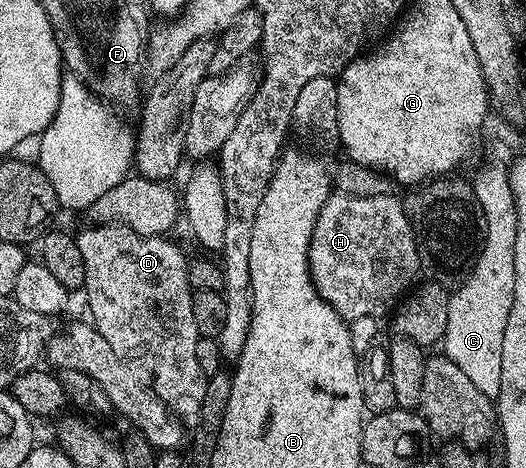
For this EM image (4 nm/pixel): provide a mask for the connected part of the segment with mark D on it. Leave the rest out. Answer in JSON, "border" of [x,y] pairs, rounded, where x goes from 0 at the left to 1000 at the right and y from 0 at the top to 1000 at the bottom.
{"border":[[[194,476],[173,479],[167,491],[148,494],[146,515],[154,530],[154,556],[162,564],[162,598],[158,611],[165,620],[165,654],[173,660],[171,686],[181,703],[192,709],[192,718],[200,718],[200,726],[207,726],[207,744],[215,744],[215,752],[222,752],[222,761],[230,761],[230,769],[241,776],[251,791],[262,795],[276,810],[287,835],[302,848],[327,885],[342,897],[367,897],[375,891],[382,876],[382,855],[388,853],[394,808],[382,795],[382,778],[375,778],[375,726],[380,709],[371,697],[367,684],[367,650],[363,647],[363,630],[367,626],[363,609],[356,605],[356,551],[346,543],[329,519],[323,506],[304,504],[298,500],[262,500],[253,496],[253,487],[232,483],[226,476]]]}

